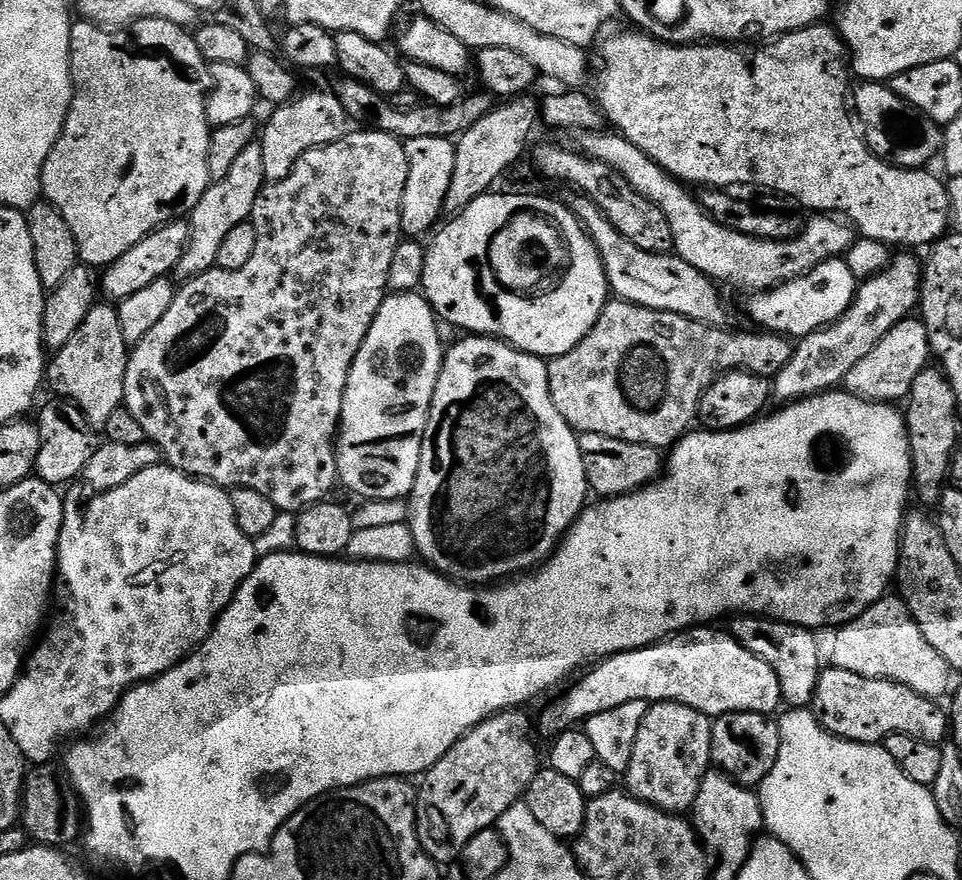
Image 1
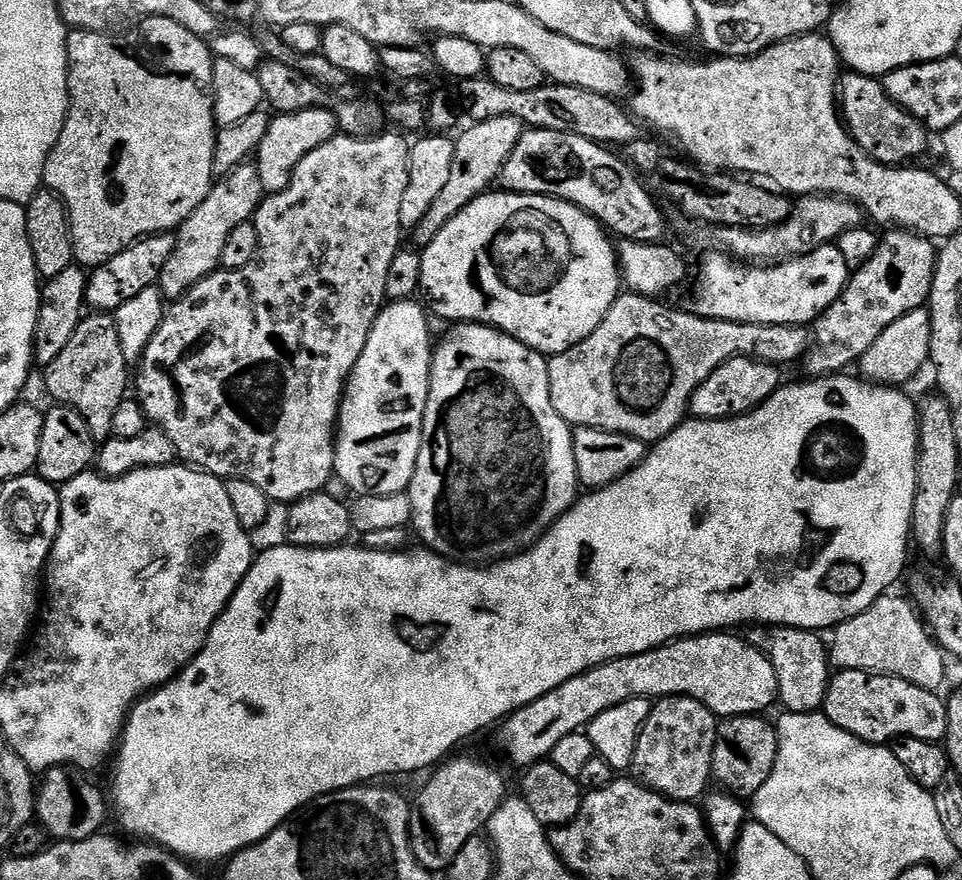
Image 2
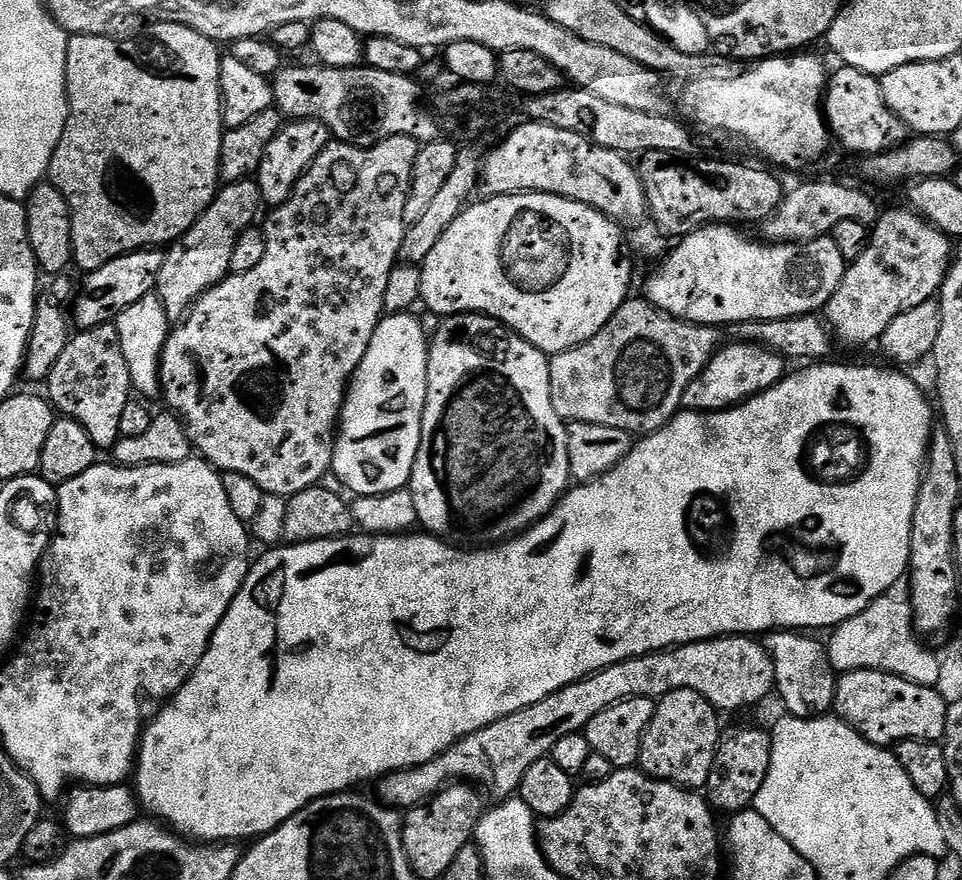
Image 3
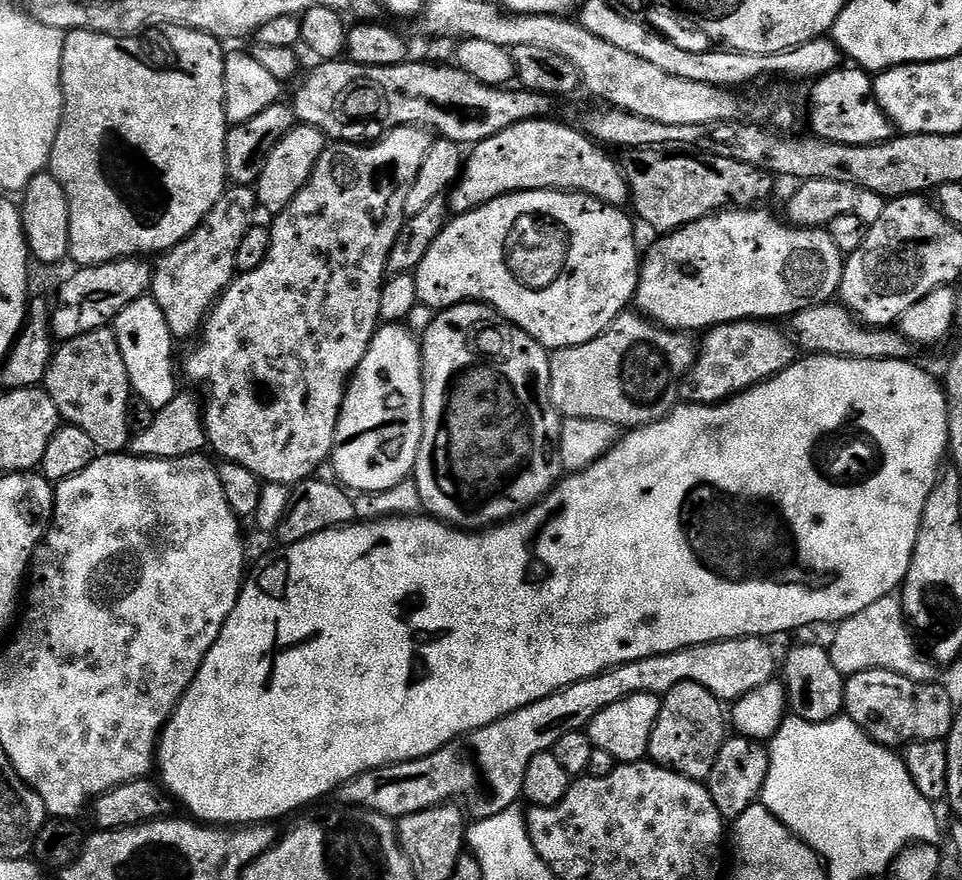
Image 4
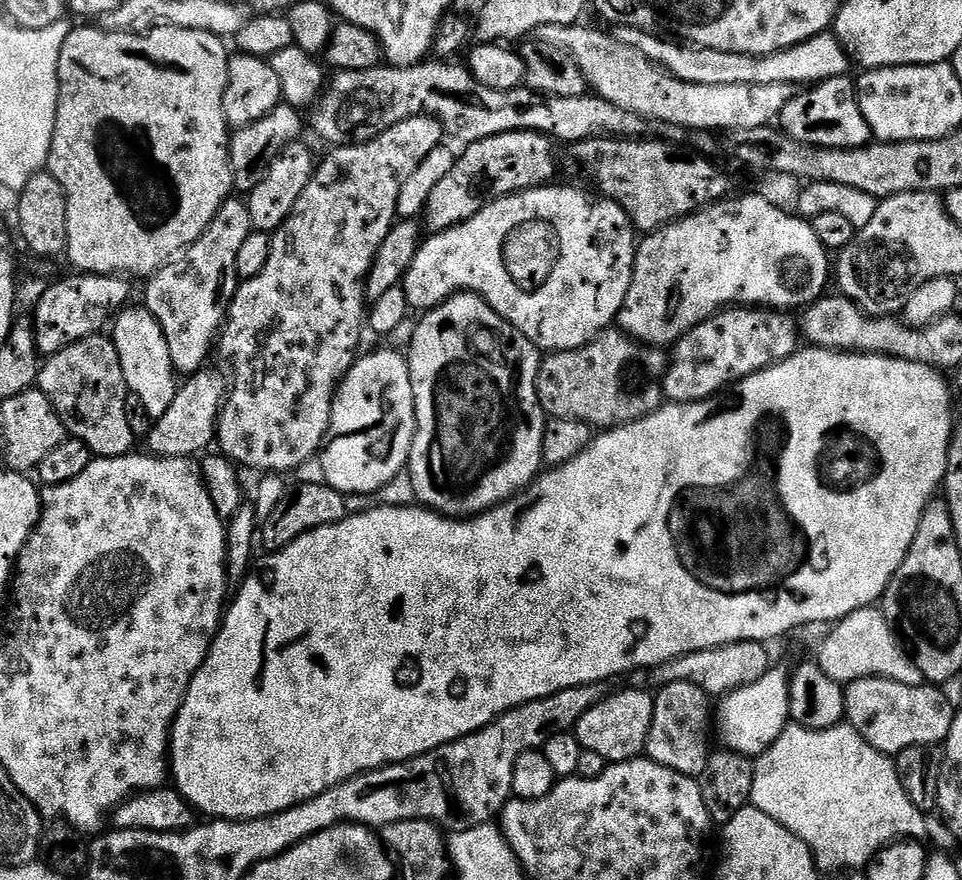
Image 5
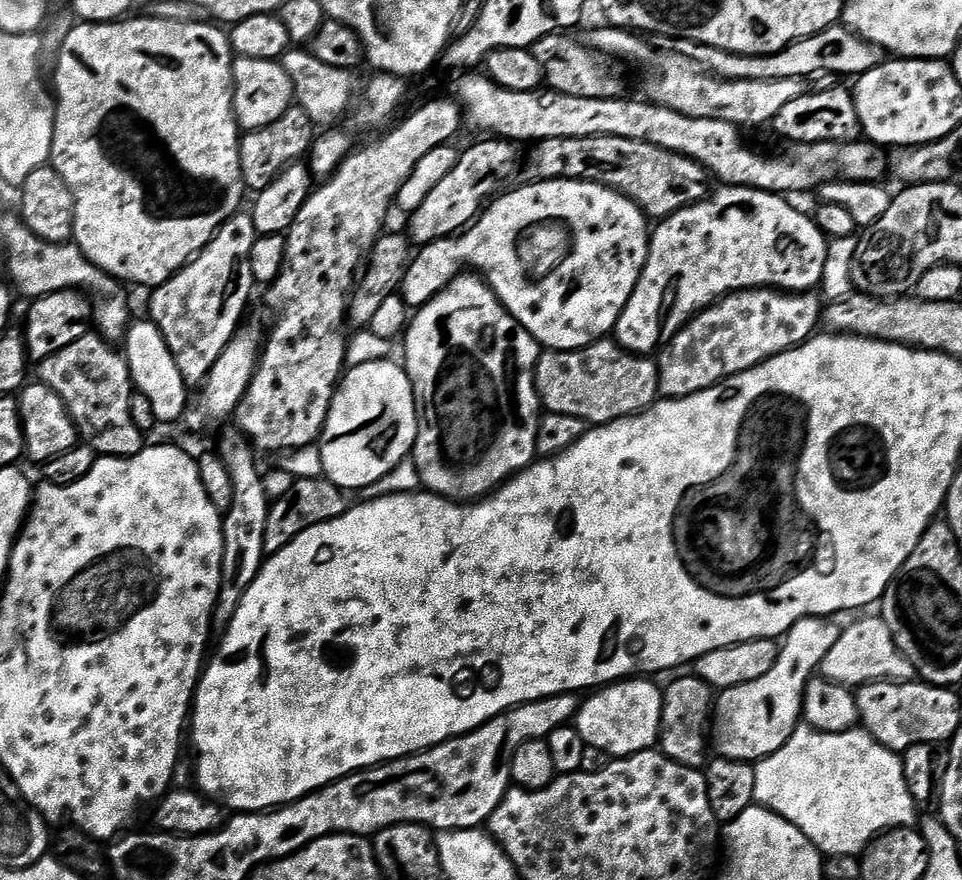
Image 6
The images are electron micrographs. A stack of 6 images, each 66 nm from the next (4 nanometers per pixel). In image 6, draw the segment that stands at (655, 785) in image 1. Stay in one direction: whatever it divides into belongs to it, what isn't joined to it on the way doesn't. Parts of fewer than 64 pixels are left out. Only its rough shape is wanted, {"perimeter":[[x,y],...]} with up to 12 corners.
{"perimeter":[[695,674],[662,688],[659,751],[703,769],[714,692]]}

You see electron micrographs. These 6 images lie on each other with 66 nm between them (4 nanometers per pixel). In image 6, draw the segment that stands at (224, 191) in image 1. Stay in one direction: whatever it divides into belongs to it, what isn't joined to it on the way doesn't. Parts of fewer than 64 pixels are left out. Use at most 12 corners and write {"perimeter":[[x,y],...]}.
{"perimeter":[[233,213],[151,289],[147,315],[203,385],[245,319],[257,235]]}

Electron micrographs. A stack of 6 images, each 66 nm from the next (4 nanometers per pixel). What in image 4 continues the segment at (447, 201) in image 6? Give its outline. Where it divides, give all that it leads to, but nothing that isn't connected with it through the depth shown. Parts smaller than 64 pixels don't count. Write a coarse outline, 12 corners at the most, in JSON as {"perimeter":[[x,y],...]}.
{"perimeter":[[556,118],[467,153],[453,213],[510,192],[629,203],[615,159]]}

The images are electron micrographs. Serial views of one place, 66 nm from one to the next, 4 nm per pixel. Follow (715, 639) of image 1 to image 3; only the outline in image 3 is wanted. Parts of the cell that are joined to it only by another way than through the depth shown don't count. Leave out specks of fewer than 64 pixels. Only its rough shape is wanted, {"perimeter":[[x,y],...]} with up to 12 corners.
{"perimeter":[[748,636],[679,644],[603,668],[381,776],[407,810],[453,782],[493,801],[566,734],[631,696],[698,690],[721,713],[771,697]]}

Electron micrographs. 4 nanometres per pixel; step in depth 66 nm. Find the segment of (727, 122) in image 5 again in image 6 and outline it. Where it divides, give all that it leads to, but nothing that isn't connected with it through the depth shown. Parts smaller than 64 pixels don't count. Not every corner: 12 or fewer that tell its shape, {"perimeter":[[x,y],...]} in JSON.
{"perimeter":[[603,26],[596,52],[644,68],[644,92],[690,118],[771,125],[827,74],[720,80],[643,35]]}

